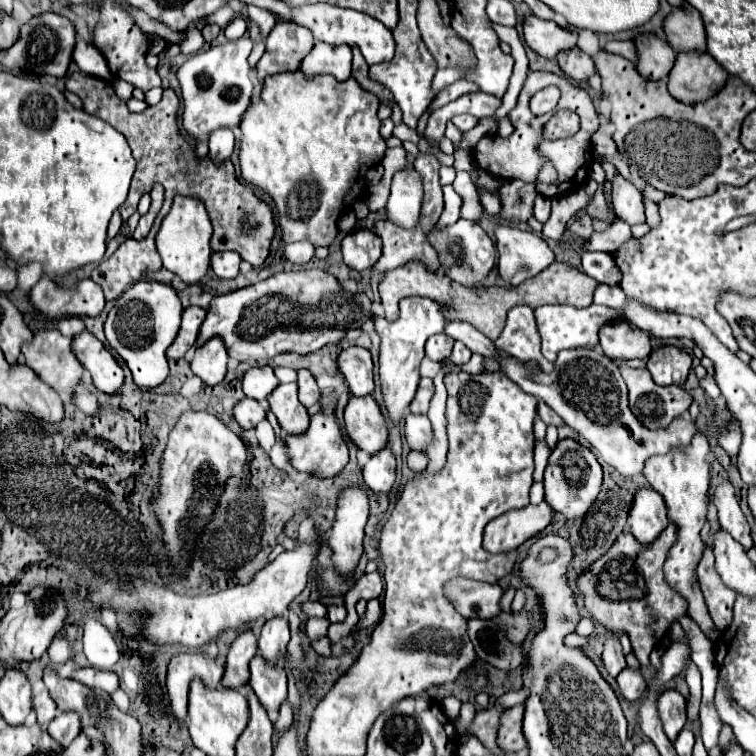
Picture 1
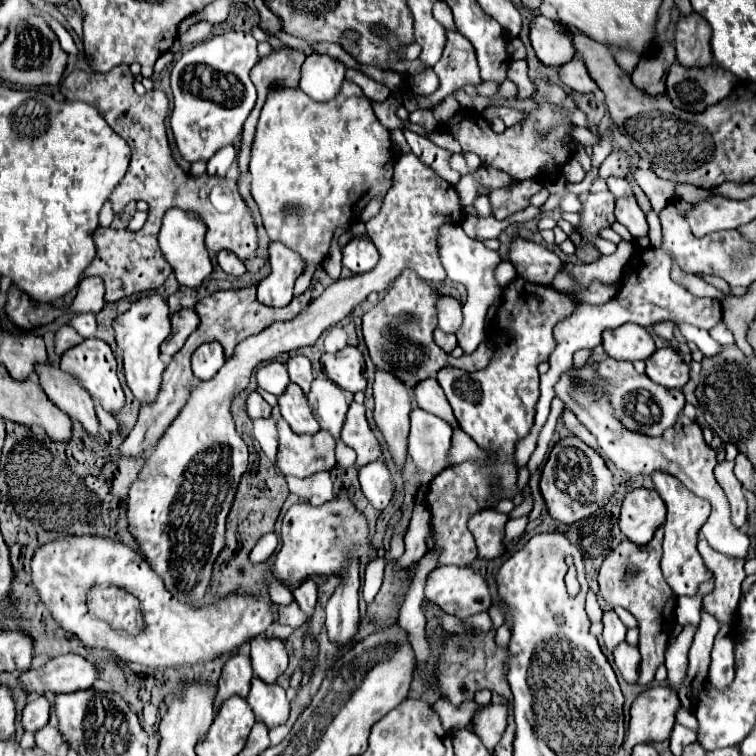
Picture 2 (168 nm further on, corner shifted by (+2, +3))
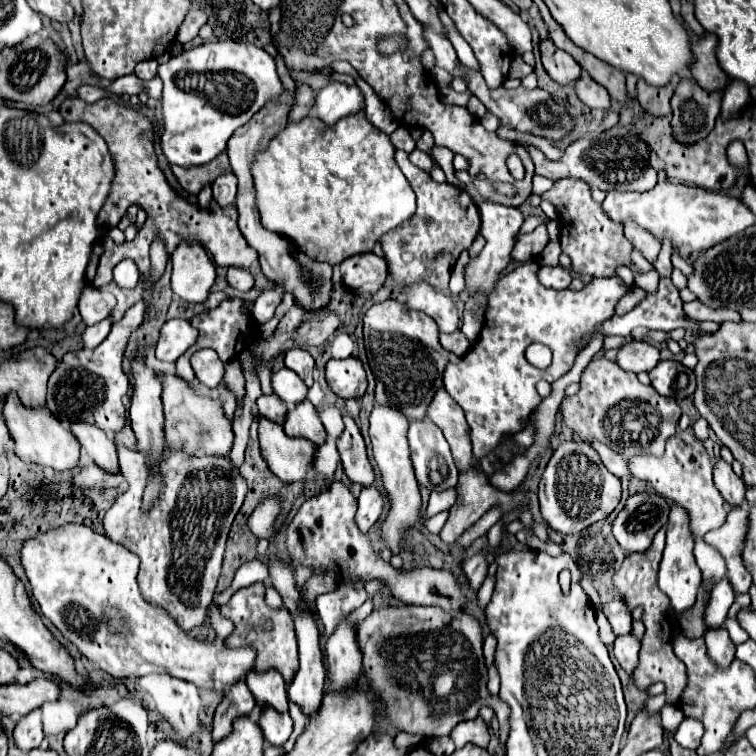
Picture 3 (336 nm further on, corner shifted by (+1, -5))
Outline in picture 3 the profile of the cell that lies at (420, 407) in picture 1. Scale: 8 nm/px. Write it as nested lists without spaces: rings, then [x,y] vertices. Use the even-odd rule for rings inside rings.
[[[440,388],[428,406],[428,418],[444,432],[458,470],[466,470],[472,462],[472,444],[470,428],[466,424],[462,408],[452,400],[452,396]]]

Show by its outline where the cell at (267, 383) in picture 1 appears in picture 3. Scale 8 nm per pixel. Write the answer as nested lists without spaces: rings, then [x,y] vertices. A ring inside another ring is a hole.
[[[280,368],[278,372],[272,374],[272,390],[288,406],[302,402],[308,394],[308,388],[306,388],[306,384],[302,384],[300,376],[294,370],[288,370],[288,368]]]

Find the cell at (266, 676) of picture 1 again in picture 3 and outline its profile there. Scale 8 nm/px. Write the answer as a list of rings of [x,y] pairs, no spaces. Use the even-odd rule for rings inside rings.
[[[272,708],[260,714],[258,726],[262,728],[262,734],[270,746],[284,746],[288,736],[292,734],[292,718],[288,714],[274,712]]]

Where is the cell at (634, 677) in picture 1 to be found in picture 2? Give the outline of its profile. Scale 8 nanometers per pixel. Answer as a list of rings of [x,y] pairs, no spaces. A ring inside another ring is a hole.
[[[623,642],[615,648],[613,658],[615,658],[615,664],[617,664],[621,676],[625,678],[625,682],[627,684],[637,684],[637,680],[639,680],[639,662],[641,662],[639,650],[635,646],[629,646],[627,642]]]

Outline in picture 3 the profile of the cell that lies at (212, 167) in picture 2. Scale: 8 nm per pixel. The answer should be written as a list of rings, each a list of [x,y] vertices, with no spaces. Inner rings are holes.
[[[234,174],[218,176],[218,180],[212,182],[212,192],[214,192],[214,200],[222,208],[234,206],[234,200],[236,200],[236,180],[234,180]]]

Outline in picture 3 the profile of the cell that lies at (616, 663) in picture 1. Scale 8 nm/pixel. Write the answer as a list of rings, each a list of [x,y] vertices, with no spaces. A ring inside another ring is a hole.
[[[616,598],[616,600],[608,602],[608,604],[604,604],[602,610],[604,610],[606,618],[610,620],[612,630],[614,630],[616,636],[622,636],[622,634],[626,634],[626,632],[632,630],[632,614],[626,608],[626,602],[624,600]]]

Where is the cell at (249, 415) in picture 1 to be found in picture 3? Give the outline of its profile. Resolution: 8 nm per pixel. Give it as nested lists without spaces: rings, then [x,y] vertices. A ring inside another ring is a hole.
[[[262,394],[256,400],[256,404],[258,404],[258,414],[266,416],[268,420],[274,420],[276,424],[284,424],[288,408],[286,408],[286,404],[278,396],[274,396],[274,394]]]

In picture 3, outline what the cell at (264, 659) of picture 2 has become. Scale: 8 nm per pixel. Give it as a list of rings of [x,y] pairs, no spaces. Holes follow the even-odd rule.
[[[252,670],[246,676],[246,684],[260,710],[274,708],[276,712],[288,712],[286,684],[284,684],[284,678],[276,670],[266,670],[266,672]]]

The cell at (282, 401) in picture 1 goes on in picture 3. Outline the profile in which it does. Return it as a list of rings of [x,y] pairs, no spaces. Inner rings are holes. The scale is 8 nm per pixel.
[[[304,400],[296,408],[288,410],[284,432],[288,436],[300,436],[300,438],[312,440],[316,446],[326,442],[326,430],[322,428],[322,422],[318,420],[318,412],[314,412],[314,406],[310,404],[310,400]]]

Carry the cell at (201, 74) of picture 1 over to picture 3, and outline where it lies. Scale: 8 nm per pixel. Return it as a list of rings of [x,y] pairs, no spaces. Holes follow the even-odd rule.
[[[218,40],[206,42],[194,48],[184,50],[178,56],[172,56],[166,64],[158,66],[158,76],[164,82],[164,96],[162,96],[162,150],[170,164],[178,166],[200,166],[214,160],[222,150],[226,150],[226,142],[232,132],[244,126],[270,98],[280,96],[282,82],[276,72],[274,58],[248,42],[236,40]]]

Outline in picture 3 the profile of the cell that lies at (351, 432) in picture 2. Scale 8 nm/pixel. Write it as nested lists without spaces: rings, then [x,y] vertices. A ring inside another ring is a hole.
[[[344,416],[344,432],[338,438],[338,452],[342,458],[342,466],[346,476],[360,486],[370,486],[374,482],[374,470],[366,456],[364,438],[350,416]]]

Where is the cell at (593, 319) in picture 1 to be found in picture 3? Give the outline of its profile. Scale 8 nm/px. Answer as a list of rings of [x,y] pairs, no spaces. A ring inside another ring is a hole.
[[[662,278],[656,294],[648,294],[644,302],[624,316],[612,316],[602,322],[596,332],[602,332],[604,336],[628,336],[636,326],[662,332],[672,332],[674,328],[694,328],[694,320],[682,320],[682,314],[684,310],[678,288],[668,278]]]

